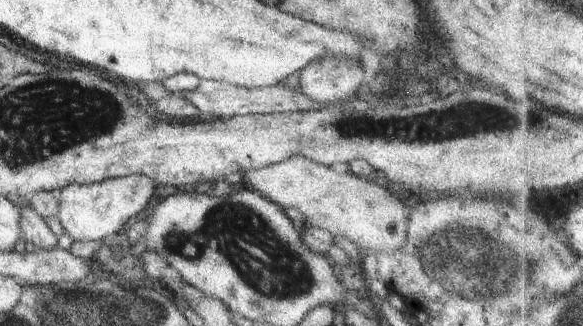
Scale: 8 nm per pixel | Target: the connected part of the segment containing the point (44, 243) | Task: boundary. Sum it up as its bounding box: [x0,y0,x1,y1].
[17,206,58,249]

